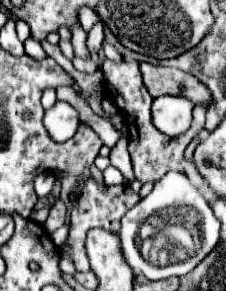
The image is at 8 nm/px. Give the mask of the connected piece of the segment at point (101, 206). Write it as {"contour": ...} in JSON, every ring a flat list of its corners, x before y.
{"contour":[[93,176,81,178,79,186,77,186,77,192,79,192,79,196,73,200,67,246,71,250,71,260,77,268,77,272,87,272,89,270,89,260,87,260,87,254,85,254,85,234,91,228,105,228,105,230,111,230,111,232,119,232,121,218,141,198,139,198,139,194,133,194,127,186,99,186]]}

